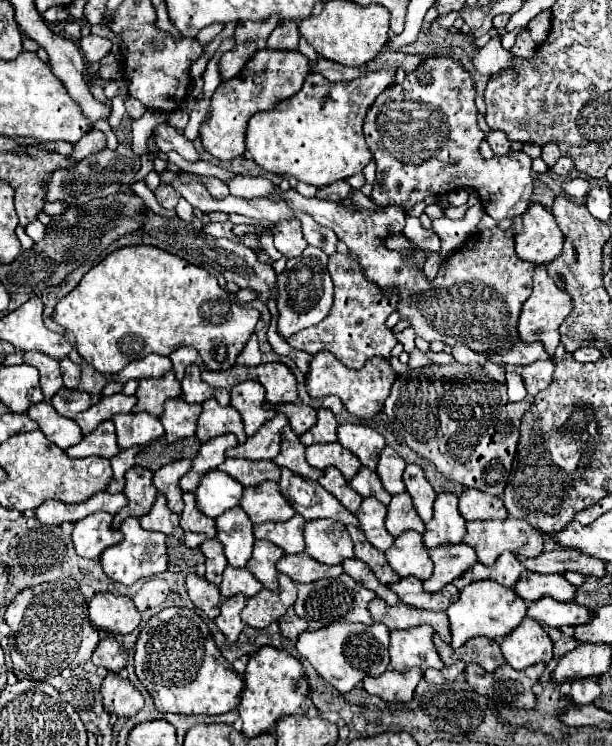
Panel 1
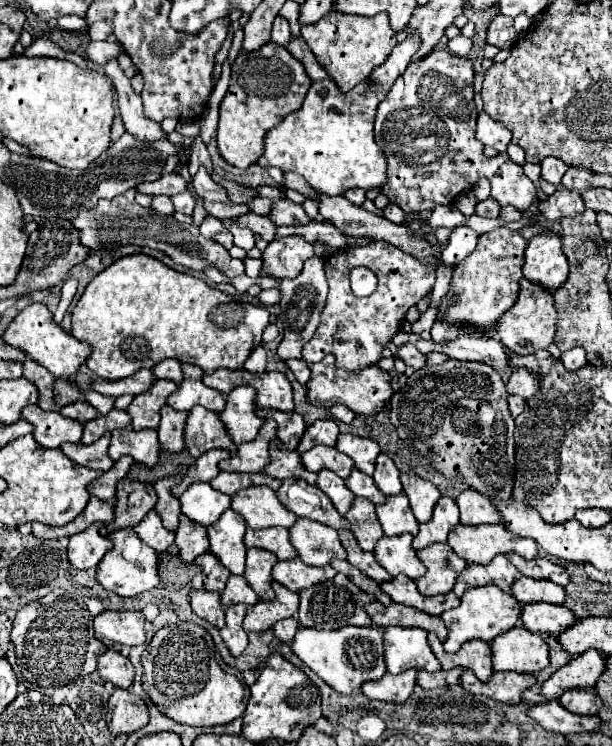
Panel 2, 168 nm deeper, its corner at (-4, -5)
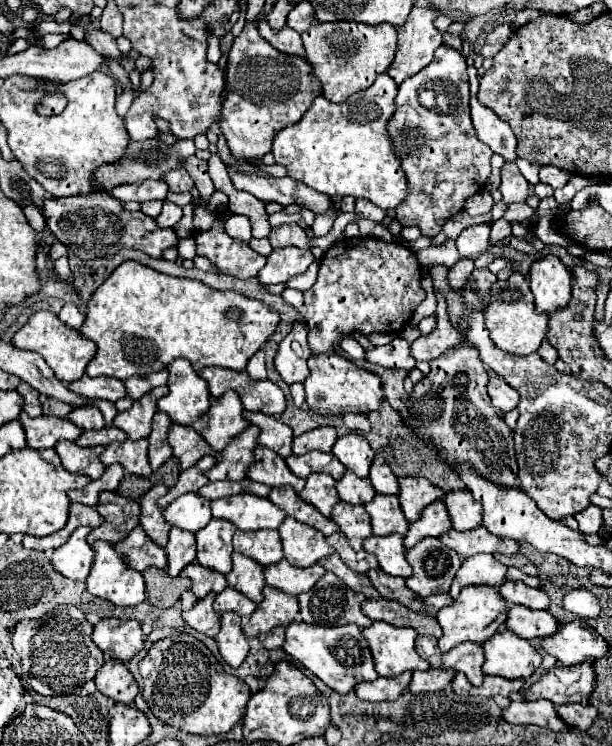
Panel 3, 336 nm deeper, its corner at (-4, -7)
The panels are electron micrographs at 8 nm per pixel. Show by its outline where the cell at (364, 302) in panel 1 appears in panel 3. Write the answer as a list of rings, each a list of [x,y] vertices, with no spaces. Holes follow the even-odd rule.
[[[342,238],[334,242],[320,262],[318,280],[310,290],[304,292],[304,306],[300,308],[308,324],[308,346],[312,354],[336,352],[340,348],[342,338],[352,338],[354,332],[370,336],[394,334],[406,328],[416,306],[426,296],[424,288],[420,286],[420,278],[422,268],[416,260],[416,254],[402,244],[388,244],[378,238]]]

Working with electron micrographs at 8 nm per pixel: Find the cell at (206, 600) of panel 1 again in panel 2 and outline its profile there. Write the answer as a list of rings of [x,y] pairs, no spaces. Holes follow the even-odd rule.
[[[192,590],[190,592],[190,606],[192,610],[214,624],[216,628],[224,628],[224,608],[220,604],[220,594],[218,592],[208,592],[208,590]]]

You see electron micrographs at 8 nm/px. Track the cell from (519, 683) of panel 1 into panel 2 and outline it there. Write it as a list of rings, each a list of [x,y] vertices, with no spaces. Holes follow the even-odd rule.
[[[464,670],[460,676],[460,684],[474,692],[474,694],[484,694],[488,698],[494,698],[498,702],[508,702],[508,704],[518,704],[522,698],[520,694],[536,684],[536,678],[532,674],[518,674],[518,672],[494,672],[488,682],[480,682],[474,672]]]

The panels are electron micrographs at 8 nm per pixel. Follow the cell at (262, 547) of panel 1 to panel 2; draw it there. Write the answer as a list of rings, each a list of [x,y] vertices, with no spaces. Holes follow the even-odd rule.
[[[248,548],[246,552],[246,570],[244,578],[250,584],[250,588],[260,596],[260,600],[272,600],[272,566],[278,562],[278,558],[266,550],[260,548]]]

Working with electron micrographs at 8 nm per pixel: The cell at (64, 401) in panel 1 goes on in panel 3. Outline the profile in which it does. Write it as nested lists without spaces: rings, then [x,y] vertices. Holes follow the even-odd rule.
[[[80,406],[74,408],[68,416],[76,426],[80,426],[82,430],[100,430],[104,428],[104,418],[102,412],[94,406]]]

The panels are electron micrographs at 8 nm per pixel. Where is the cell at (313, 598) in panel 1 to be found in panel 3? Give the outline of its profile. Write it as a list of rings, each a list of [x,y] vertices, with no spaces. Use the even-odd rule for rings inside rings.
[[[326,572],[312,590],[298,596],[300,614],[306,624],[320,626],[342,626],[356,624],[368,628],[372,624],[360,610],[360,604],[366,600],[364,594],[350,590],[340,578]]]

